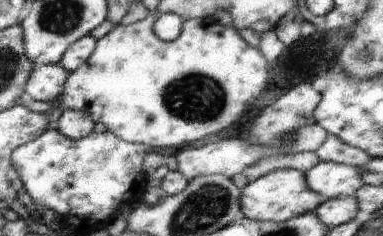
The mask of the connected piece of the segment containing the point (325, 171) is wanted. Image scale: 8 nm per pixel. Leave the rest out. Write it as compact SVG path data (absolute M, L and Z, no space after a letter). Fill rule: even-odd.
M319 162L307 174L307 184L313 192L321 194L325 200L335 198L349 198L363 186L361 168L333 164L333 162Z

